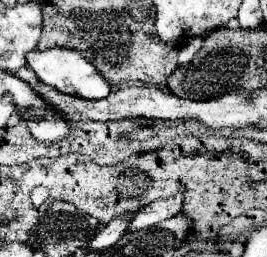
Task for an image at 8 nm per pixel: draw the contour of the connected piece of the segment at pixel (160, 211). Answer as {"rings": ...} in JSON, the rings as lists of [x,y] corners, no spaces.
{"rings":[[[177,194],[173,198],[167,198],[167,200],[159,200],[159,202],[151,202],[147,204],[145,208],[141,208],[137,214],[133,214],[131,222],[129,222],[129,232],[135,232],[135,230],[145,230],[145,228],[151,228],[167,218],[173,218],[181,212],[181,206],[183,206],[183,196]]]}

